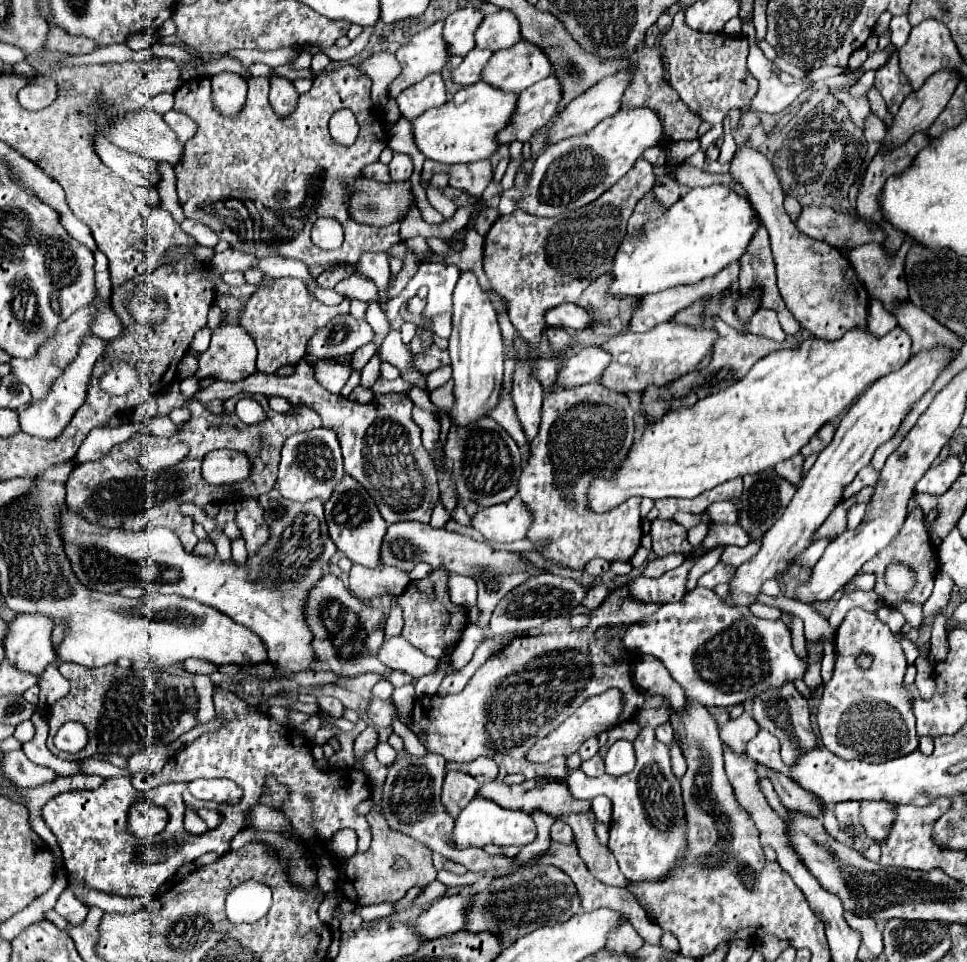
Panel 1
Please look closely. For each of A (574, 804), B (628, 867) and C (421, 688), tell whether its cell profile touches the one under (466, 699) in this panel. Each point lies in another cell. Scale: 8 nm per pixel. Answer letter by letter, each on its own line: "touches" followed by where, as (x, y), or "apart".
A: touches (544, 777)
B: touches (639, 707)
C: touches (426, 695)

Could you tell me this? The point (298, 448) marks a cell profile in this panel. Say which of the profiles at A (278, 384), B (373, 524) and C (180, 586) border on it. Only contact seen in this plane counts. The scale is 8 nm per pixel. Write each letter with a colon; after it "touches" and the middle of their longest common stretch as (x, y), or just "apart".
A: touches (339, 445)
B: touches (334, 488)
C: touches (297, 500)

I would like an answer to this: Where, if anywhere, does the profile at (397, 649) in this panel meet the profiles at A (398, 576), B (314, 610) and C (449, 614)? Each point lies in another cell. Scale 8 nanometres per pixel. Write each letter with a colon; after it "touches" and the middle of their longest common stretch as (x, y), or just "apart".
A: apart
B: touches (381, 660)
C: touches (419, 649)

